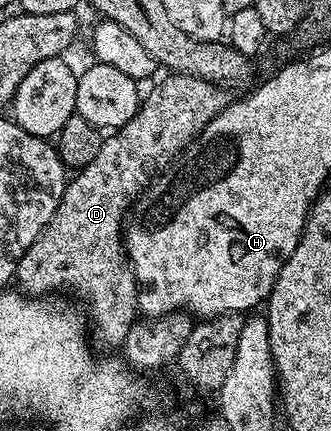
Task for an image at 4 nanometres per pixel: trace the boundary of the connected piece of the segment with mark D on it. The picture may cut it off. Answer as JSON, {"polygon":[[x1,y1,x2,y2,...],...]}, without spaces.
{"polygon":[[171,73,170,78,166,78,157,83,152,94,140,102,136,116,132,116,132,120,128,120,128,124,118,127,103,141,100,152,96,152,96,156,92,160,92,164,83,166,67,181,66,190,62,193,62,203,56,208,56,212,52,212,52,220,48,220,48,224,40,232,40,236,36,236,36,240,32,240,32,244,28,248,28,252,24,252,24,256,18,262,18,273,16,275,16,286,21,293,27,296,50,296,53,290,70,290,74,289,80,297,86,301,85,309,88,311,88,322,92,327,92,342,99,351,114,352,114,350,123,345,128,335,130,335,132,327,135,325,134,314,138,310,138,282,134,278,134,271,130,269,130,260,126,257,126,247,124,245,124,223,128,217,128,211,134,205,134,199,141,195,142,191,150,185,152,179,173,159,182,153,183,148,188,145,197,134,204,129,213,118,222,111,228,104,227,91,209,82,203,78,197,78,191,74]]}

